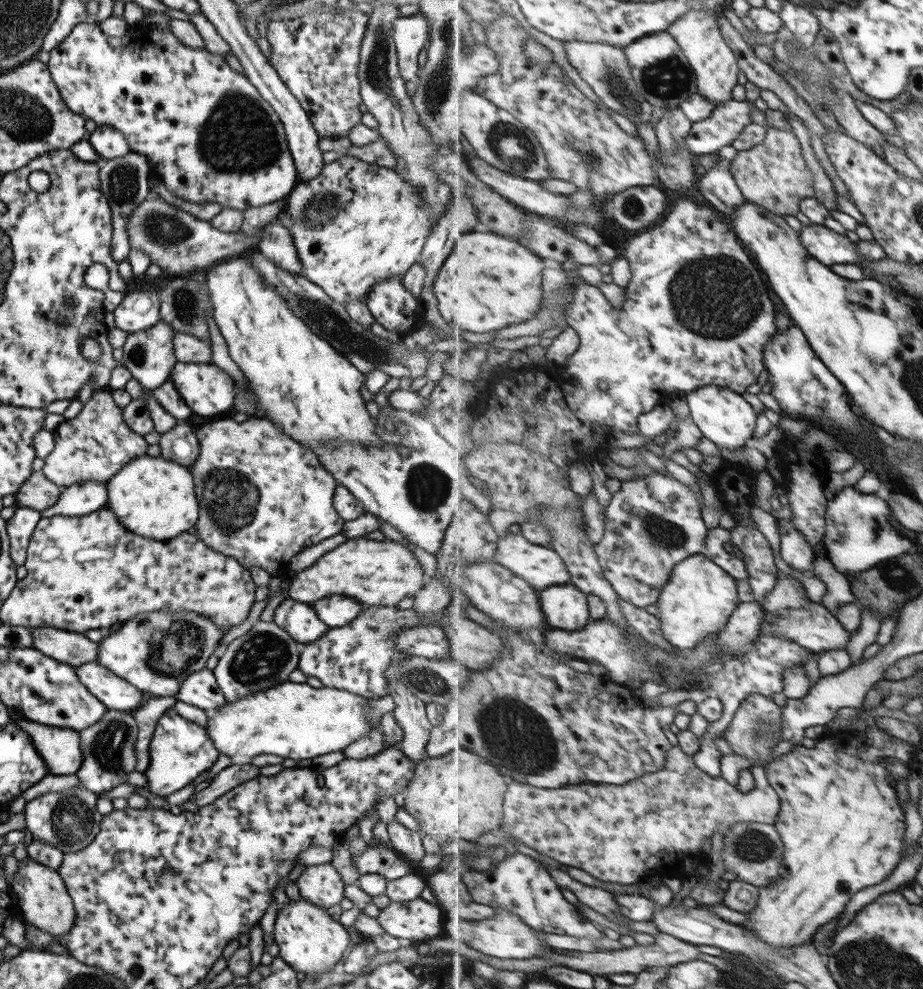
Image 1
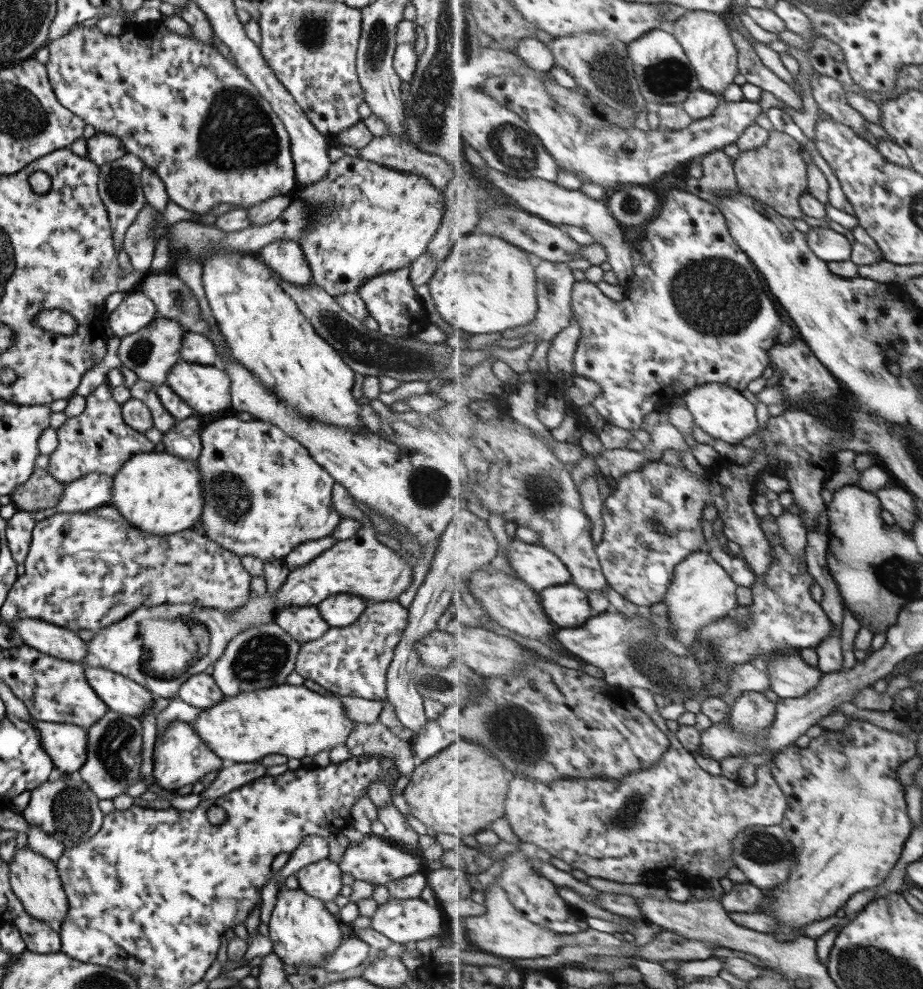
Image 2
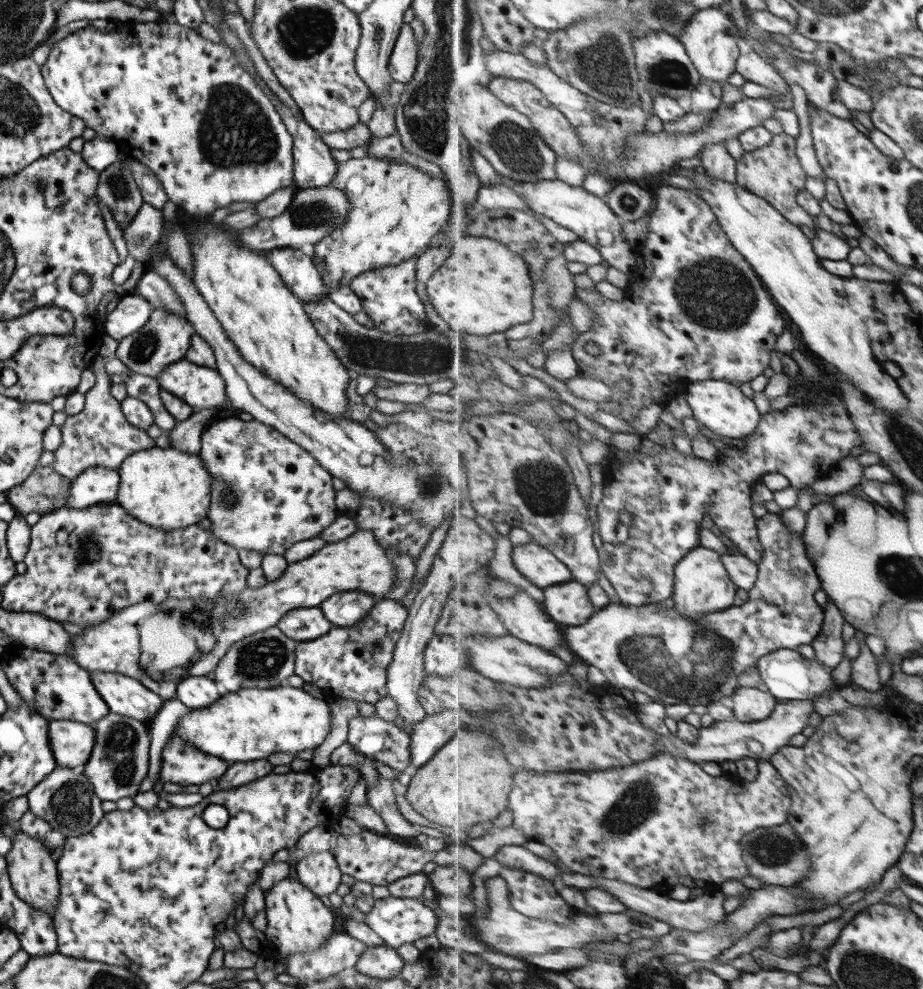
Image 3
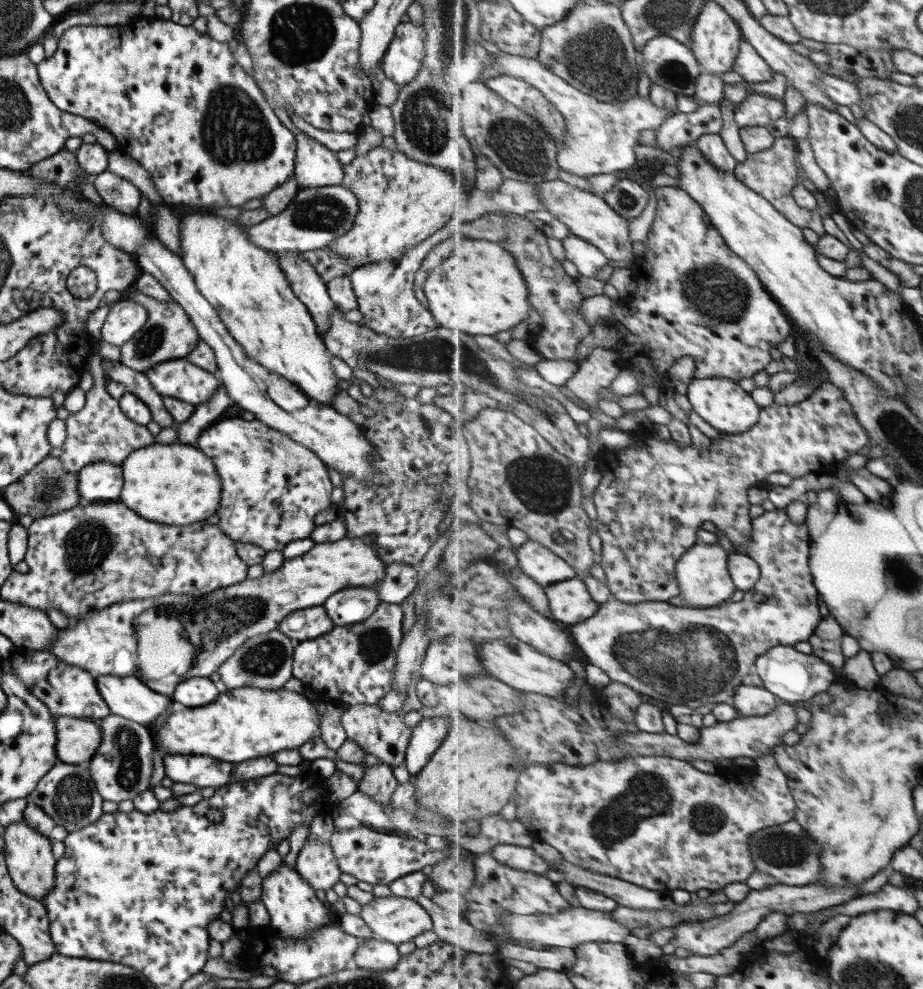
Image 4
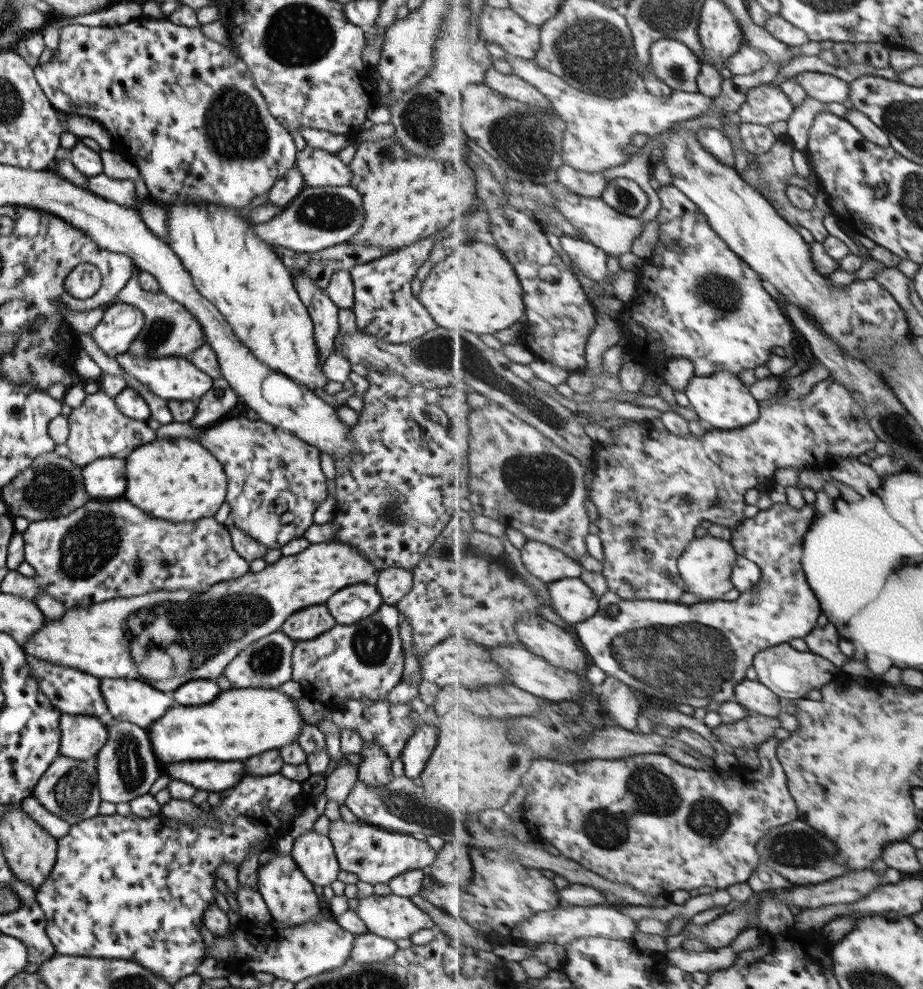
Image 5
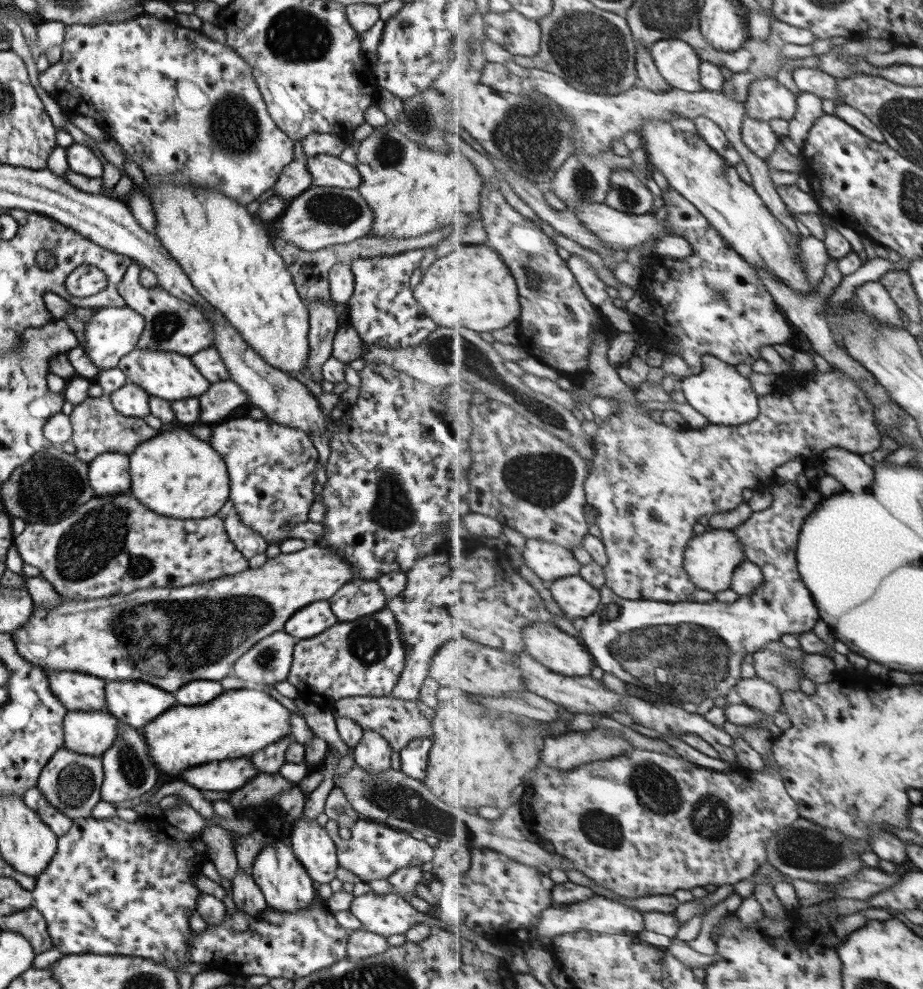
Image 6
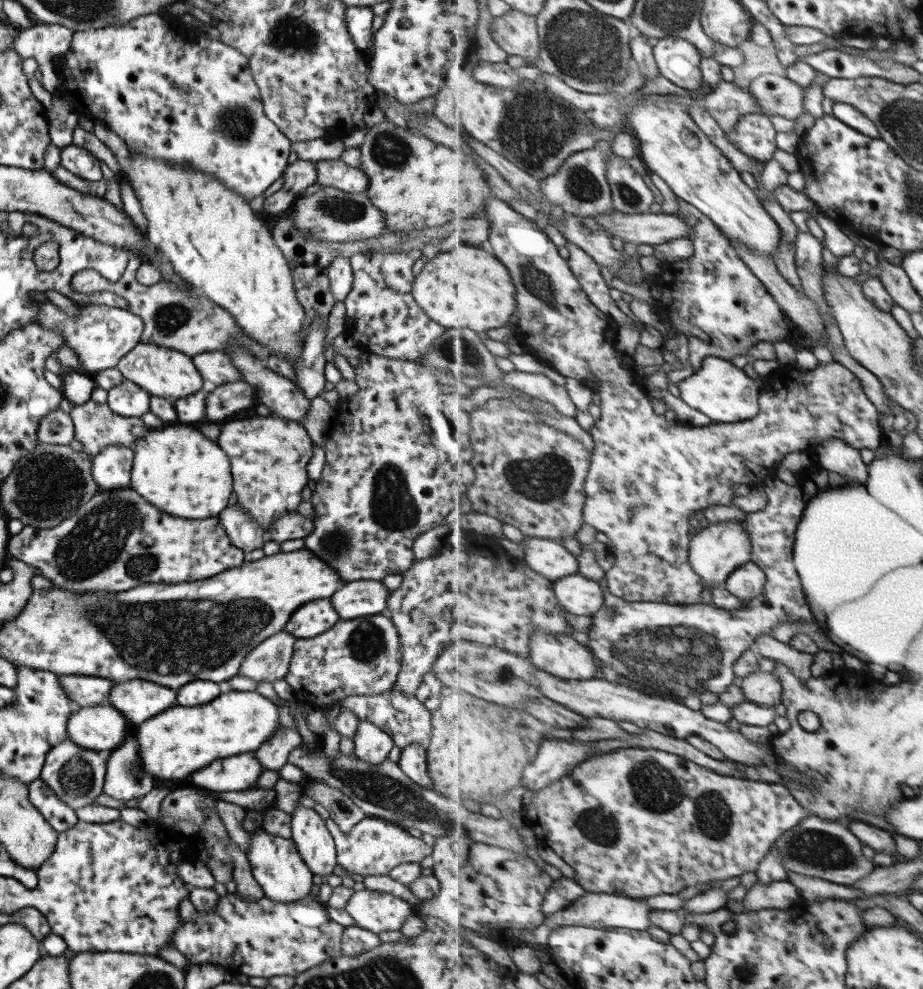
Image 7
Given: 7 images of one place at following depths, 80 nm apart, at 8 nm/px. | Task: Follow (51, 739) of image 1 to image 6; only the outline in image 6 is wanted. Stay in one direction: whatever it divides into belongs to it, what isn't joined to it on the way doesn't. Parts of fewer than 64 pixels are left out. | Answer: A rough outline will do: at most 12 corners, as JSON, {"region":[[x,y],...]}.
{"region":[[105,709],[67,711],[62,746],[100,756],[118,724]]}

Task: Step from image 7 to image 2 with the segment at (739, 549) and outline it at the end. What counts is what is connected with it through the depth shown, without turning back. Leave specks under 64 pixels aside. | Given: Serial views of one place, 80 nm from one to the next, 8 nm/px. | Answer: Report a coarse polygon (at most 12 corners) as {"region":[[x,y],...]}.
{"region":[[708,549],[676,567],[663,601],[681,649],[735,612],[736,581]]}

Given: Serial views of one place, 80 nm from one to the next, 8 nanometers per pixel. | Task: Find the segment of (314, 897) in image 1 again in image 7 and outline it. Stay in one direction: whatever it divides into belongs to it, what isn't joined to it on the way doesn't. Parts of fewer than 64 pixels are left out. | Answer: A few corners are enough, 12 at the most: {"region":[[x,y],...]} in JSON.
{"region":[[300,797],[290,839],[325,883],[336,865],[334,840]]}

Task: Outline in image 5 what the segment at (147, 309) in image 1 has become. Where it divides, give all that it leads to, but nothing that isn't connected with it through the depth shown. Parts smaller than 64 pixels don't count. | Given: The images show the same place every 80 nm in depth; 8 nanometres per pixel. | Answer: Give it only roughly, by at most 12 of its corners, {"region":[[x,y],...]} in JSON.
{"region":[[106,306],[89,336],[114,359],[144,325],[137,308]]}

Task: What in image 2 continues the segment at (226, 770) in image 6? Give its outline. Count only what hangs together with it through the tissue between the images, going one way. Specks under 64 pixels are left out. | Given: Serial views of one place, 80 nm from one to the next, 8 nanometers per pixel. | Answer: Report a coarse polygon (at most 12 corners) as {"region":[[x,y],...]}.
{"region":[[189,723],[154,737],[151,776],[161,789],[200,782],[226,765]]}

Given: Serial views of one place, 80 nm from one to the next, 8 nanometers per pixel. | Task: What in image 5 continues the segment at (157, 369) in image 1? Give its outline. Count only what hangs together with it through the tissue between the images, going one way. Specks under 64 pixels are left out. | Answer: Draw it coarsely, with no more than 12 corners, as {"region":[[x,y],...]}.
{"region":[[129,277],[117,302],[143,314],[127,355],[185,357],[205,344],[200,324],[169,296]]}

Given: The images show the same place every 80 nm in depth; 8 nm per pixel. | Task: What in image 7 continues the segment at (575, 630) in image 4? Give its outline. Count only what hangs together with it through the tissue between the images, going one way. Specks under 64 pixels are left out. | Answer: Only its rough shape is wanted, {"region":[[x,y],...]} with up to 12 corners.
{"region":[[818,465],[747,514],[758,597],[730,611],[603,584],[589,649],[624,680],[723,694],[782,622],[816,622],[795,566]]}

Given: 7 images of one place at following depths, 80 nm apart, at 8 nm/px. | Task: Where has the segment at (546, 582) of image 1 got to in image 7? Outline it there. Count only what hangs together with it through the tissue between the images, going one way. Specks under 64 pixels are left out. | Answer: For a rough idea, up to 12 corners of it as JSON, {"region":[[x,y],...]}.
{"region":[[528,537],[526,564],[549,580],[580,572],[560,541]]}

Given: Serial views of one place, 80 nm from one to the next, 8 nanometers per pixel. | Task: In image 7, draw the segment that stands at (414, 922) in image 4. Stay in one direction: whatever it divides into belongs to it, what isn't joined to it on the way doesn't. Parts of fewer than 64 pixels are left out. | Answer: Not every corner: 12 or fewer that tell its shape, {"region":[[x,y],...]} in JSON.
{"region":[[366,889],[343,909],[375,934],[399,931],[415,914],[407,902]]}

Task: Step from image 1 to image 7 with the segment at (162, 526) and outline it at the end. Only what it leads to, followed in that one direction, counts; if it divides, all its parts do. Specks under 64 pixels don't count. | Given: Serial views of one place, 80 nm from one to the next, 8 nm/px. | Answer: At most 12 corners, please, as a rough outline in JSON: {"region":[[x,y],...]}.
{"region":[[169,424],[131,446],[128,488],[161,512],[216,517],[228,458]]}

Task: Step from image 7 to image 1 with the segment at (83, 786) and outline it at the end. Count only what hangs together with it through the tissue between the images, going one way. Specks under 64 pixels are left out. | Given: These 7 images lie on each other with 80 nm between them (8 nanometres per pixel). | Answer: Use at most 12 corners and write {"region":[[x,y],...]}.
{"region":[[81,784],[25,803],[32,840],[61,852],[99,832],[97,796]]}

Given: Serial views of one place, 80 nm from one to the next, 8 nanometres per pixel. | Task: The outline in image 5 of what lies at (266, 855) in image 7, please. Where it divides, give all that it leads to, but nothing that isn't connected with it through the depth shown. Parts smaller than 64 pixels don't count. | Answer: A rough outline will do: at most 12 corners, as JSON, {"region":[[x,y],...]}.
{"region":[[290,855],[258,867],[270,918],[295,926],[320,915],[313,886]]}

